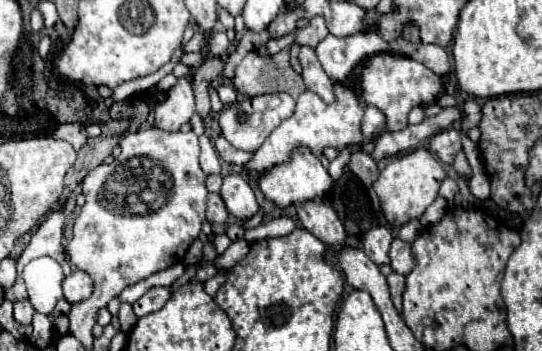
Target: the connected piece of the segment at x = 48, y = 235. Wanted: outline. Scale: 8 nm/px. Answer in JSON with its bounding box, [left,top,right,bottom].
[18,208,70,272]

